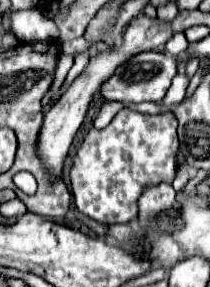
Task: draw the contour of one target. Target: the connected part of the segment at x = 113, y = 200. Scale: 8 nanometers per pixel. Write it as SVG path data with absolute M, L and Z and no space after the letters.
M122 109L102 131L90 129L74 155L70 181L78 211L102 225L130 223L138 217L138 197L144 187L172 183L176 175L176 155L176 117L170 111L148 115Z

